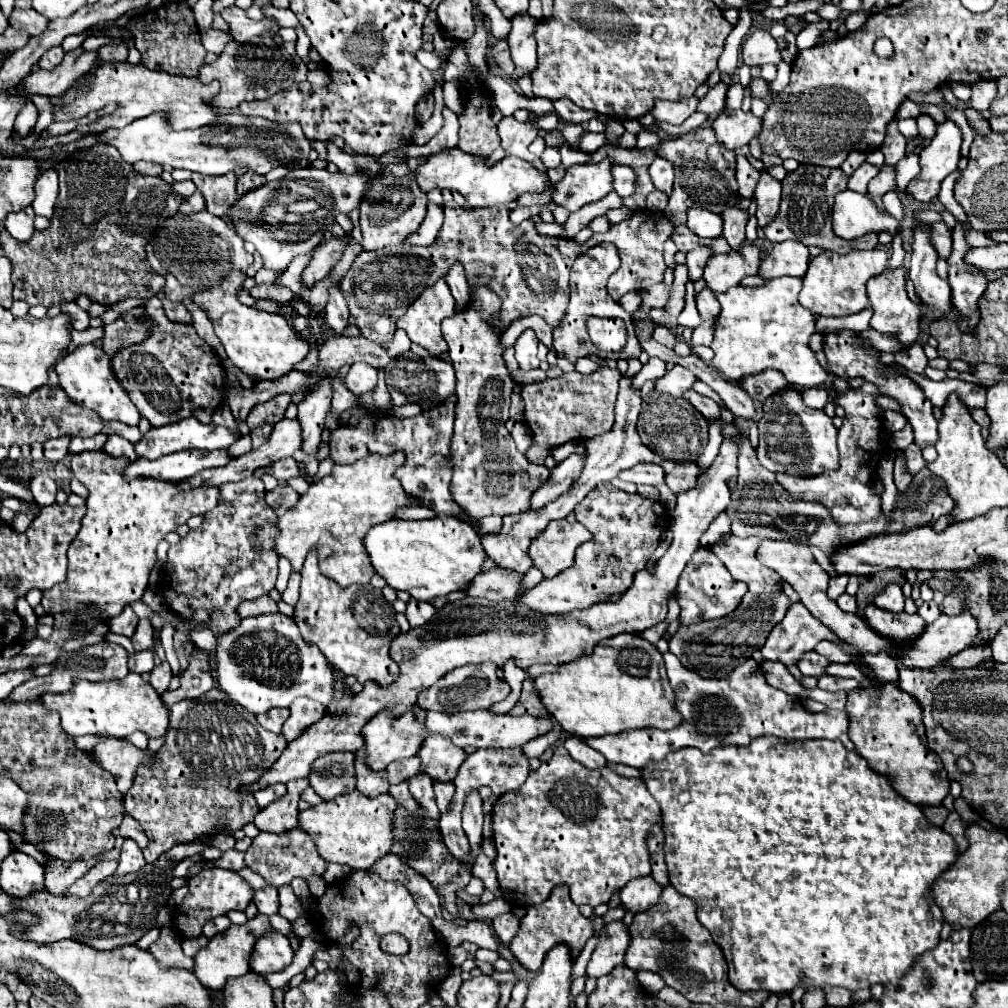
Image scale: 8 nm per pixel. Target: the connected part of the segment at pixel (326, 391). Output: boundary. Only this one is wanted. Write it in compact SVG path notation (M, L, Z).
M325 379L299 407L297 407L297 421L303 429L303 447L301 451L307 455L317 453L321 431L323 431L323 419L331 405L331 385L329 379Z

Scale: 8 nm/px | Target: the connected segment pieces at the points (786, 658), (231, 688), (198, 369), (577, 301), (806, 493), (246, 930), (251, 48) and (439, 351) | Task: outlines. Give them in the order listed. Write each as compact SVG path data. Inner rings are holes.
M795 603L785 613L783 621L773 627L761 653L767 661L779 661L785 665L795 665L799 657L811 651L821 639L839 643L841 639L829 631L819 619L815 619L803 603Z
M283 613L247 617L241 625L217 639L217 683L249 713L289 707L295 697L309 697L329 707L335 691L327 659L301 639L295 621Z
M157 297L149 298L145 311L152 323L151 337L113 357L113 369L119 383L127 389L139 413L149 419L153 427L177 423L185 417L209 423L219 401L223 403L225 397L225 371L219 365L217 355L195 333L193 325L169 321Z
M601 243L593 249L589 249L585 255L577 257L577 261L573 263L571 267L571 281L569 281L569 287L571 287L571 299L569 299L569 309L567 309L567 315L561 323L561 327L557 327L553 331L553 341L555 341L555 351L557 353L563 353L563 357L569 361L569 363L577 363L579 357L585 357L585 355L599 355L599 357L609 357L609 359L637 359L641 355L641 345L635 337L635 327L633 327L633 319L631 315L617 303L609 297L607 293L607 279L619 269L619 255L617 255L617 249L615 245L611 243ZM589 317L621 317L627 325L627 345L621 353L613 355L613 353L605 353L605 351L599 351L589 335L587 335L587 319Z
M863 383L859 389L847 389L845 393L835 393L831 399L835 405L845 409L843 427L838 430L837 445L841 453L839 471L827 471L817 477L793 477L777 475L777 481L795 497L795 499L813 499L823 503L839 523L861 523L877 517L881 513L881 499L873 493L871 477L877 471L879 461L883 459L883 441L879 439L883 419L881 409L875 405L875 393L879 395L873 383Z
M257 915L253 919L249 919L245 925L231 925L225 933L221 935L215 935L201 951L197 951L197 955L193 957L195 959L195 967L193 967L193 973L197 975L197 979L209 987L209 989L223 989L225 987L225 981L229 977L241 977L245 973L249 973L249 955L253 951L253 945L257 941L259 935L271 931L271 923L269 923L269 917L267 915Z
M229 41L215 63L201 67L199 81L201 83L211 83L213 79L219 81L221 91L219 91L219 95L215 95L211 99L211 105L219 107L219 109L235 109L243 101L267 99L269 95L277 93L279 89L285 89L297 81L305 81L307 71L309 71L307 65L299 57L295 57L295 43L263 47L263 45ZM283 55L289 55L289 61L285 61Z
M445 279L427 287L407 313L397 321L399 329L405 329L413 343L419 343L429 355L439 357L447 351L447 343L441 335L441 321L455 313L455 299Z

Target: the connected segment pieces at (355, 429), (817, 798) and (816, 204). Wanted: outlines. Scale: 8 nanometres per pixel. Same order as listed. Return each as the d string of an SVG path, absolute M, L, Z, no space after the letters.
M455 395L451 399L445 399L441 405L423 411L417 417L409 419L395 419L391 415L383 413L371 413L359 419L355 425L341 425L335 431L331 431L329 449L331 459L337 465L349 465L357 459L363 459L367 453L377 455L393 455L397 451L405 453L405 463L401 469L395 471L395 477L399 479L403 491L407 495L413 495L421 501L423 507L433 509L437 515L453 515L459 517L461 507L453 501L453 495L449 491L453 469L449 465L449 443L453 435L453 419L455 419Z
M763 735L761 739L753 739L753 743L745 745L745 747L717 747L709 753L701 753L697 749L691 749L691 747L685 747L681 751L673 751L673 755L667 755L665 757L665 763L651 763L649 767L641 767L641 779L645 781L649 793L655 797L655 801L661 805L661 819L663 819L663 833L665 833L665 863L667 863L667 869L669 869L669 883L677 889L677 893L681 895L687 895L695 901L697 905L697 919L701 921L701 925L711 933L713 941L721 947L723 955L725 955L725 961L727 961L727 967L729 967L729 983L739 989L739 991L769 991L769 993L783 993L783 991L791 991L795 989L797 985L799 987L805 987L805 989L813 989L813 987L845 987L849 991L857 991L857 989L865 989L865 987L871 987L875 983L893 983L897 979L901 979L901 975L905 975L905 971L913 965L915 957L933 949L937 943L939 943L939 931L941 931L941 925L943 925L943 913L939 911L939 907L933 905L931 897L929 897L929 887L931 883L947 869L951 867L951 863L957 859L957 849L955 849L955 843L953 843L953 837L947 835L941 827L933 827L919 805L915 803L909 803L905 797L901 797L889 783L887 777L871 771L867 767L867 761L857 755L855 751L847 751L841 741L831 741L831 739L805 739L805 741L781 741L773 747L769 747L769 737Z
M799 165L797 171L787 173L783 179L783 197L781 197L781 209L777 213L777 219L765 227L765 235L771 243L781 243L781 241L801 241L807 247L817 245L825 251L835 251L835 253L849 253L855 249L867 249L867 247L877 247L877 235L869 233L861 239L855 241L845 241L833 235L831 231L831 207L833 207L833 197L839 191L847 189L847 175L841 169L829 169L829 167L817 167L817 165Z

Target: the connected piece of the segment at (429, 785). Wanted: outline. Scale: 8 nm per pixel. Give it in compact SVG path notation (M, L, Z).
M413 775L407 779L409 783L409 791L411 795L421 803L421 807L425 807L427 815L431 819L439 819L439 809L437 809L437 803L435 803L435 795L433 795L433 781L427 777L427 775Z

